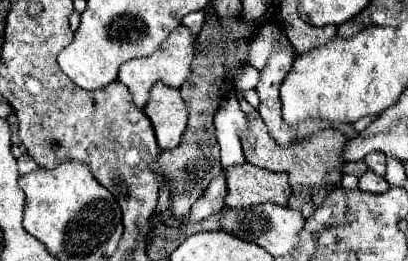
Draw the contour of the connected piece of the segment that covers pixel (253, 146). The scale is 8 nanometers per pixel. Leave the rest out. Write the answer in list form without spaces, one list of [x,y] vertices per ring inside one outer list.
[[[261,118],[249,120],[249,130],[243,134],[243,150],[247,152],[245,158],[249,164],[263,168],[263,170],[271,170],[271,172],[287,172],[289,176],[289,186],[295,194],[303,194],[303,192],[313,192],[313,190],[323,190],[323,188],[333,188],[327,180],[325,174],[329,174],[331,170],[341,170],[343,166],[343,148],[347,144],[347,136],[339,130],[333,128],[325,128],[321,132],[315,132],[311,138],[305,138],[297,144],[291,146],[279,146],[267,132],[265,124]]]

